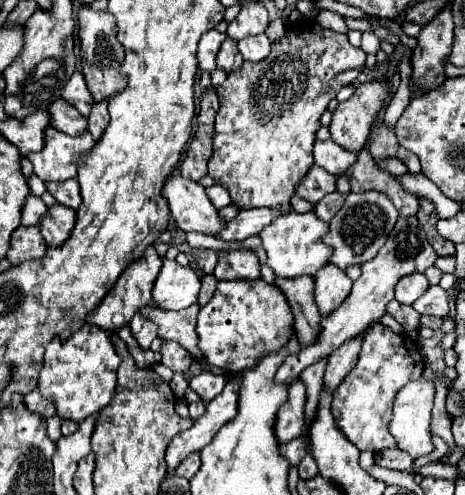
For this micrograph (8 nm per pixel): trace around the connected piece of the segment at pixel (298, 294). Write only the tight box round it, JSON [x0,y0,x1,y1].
[274,277,320,343]

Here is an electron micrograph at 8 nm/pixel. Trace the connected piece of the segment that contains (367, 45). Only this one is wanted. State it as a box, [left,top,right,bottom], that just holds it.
[362,33,380,55]

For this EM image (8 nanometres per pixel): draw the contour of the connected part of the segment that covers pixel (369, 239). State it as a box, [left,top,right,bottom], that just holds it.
[322,191,398,269]

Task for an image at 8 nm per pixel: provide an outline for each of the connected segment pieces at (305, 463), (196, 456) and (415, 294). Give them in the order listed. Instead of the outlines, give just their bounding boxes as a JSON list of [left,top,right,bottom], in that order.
[[298,455,318,479],[176,453,200,479],[396,273,428,305]]

